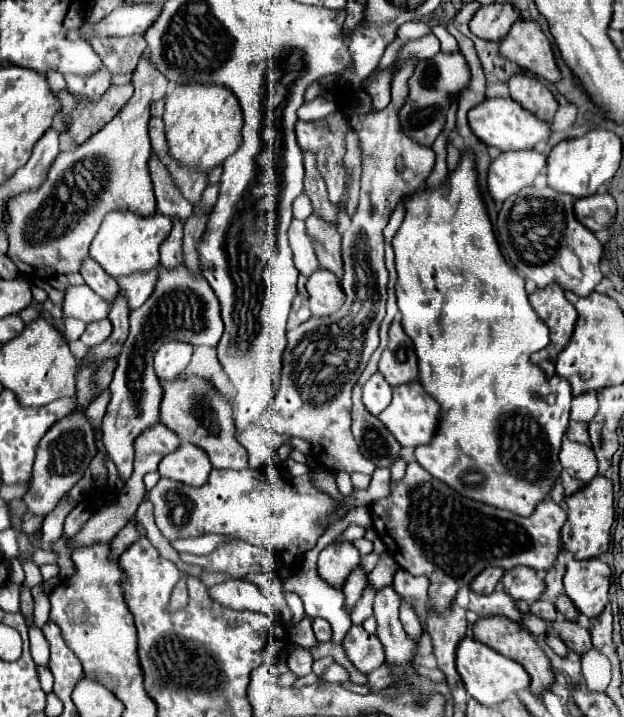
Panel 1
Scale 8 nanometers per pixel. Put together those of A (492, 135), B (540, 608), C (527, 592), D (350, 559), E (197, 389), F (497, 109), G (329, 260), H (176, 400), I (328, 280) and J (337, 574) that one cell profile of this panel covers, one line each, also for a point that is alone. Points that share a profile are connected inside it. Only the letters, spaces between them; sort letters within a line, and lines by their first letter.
A F
B
C
D J
E H
G
I

